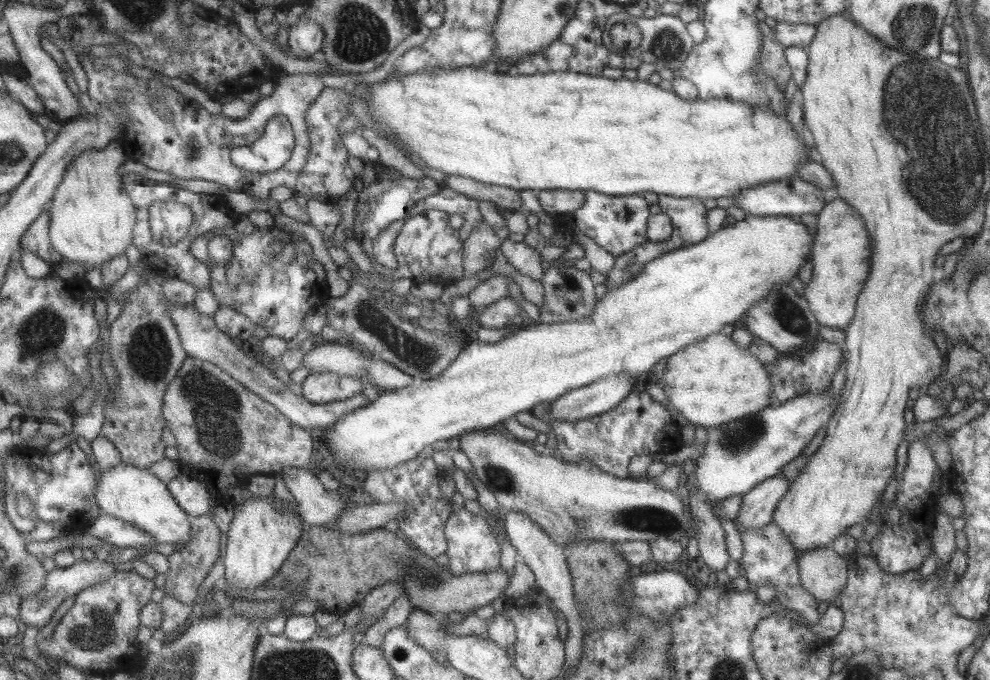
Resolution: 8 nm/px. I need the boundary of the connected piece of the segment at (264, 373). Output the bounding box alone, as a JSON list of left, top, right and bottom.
[166,300,369,430]

